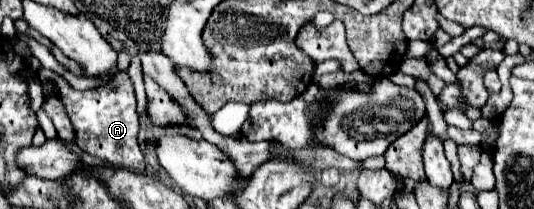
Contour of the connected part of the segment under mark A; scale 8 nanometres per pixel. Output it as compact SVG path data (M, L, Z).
M54 76L54 78L56 78L56 92L60 92L60 98L66 104L66 112L72 120L78 146L84 152L104 158L108 162L144 170L146 162L144 162L144 154L138 146L138 114L136 114L136 98L130 96L132 90L78 92L78 90L70 90L70 84L64 78L60 78L60 76Z

